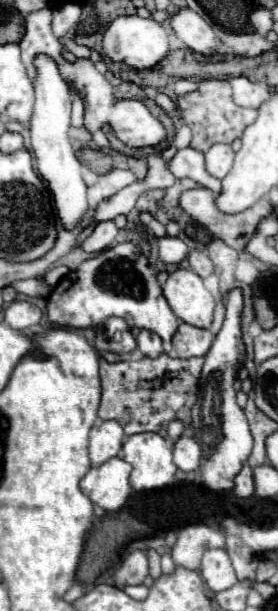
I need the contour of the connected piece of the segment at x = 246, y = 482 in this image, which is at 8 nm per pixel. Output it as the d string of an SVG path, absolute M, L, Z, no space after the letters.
M244 465L242 471L236 477L236 487L234 487L234 495L238 497L252 497L254 495L254 475L252 475L252 467Z

